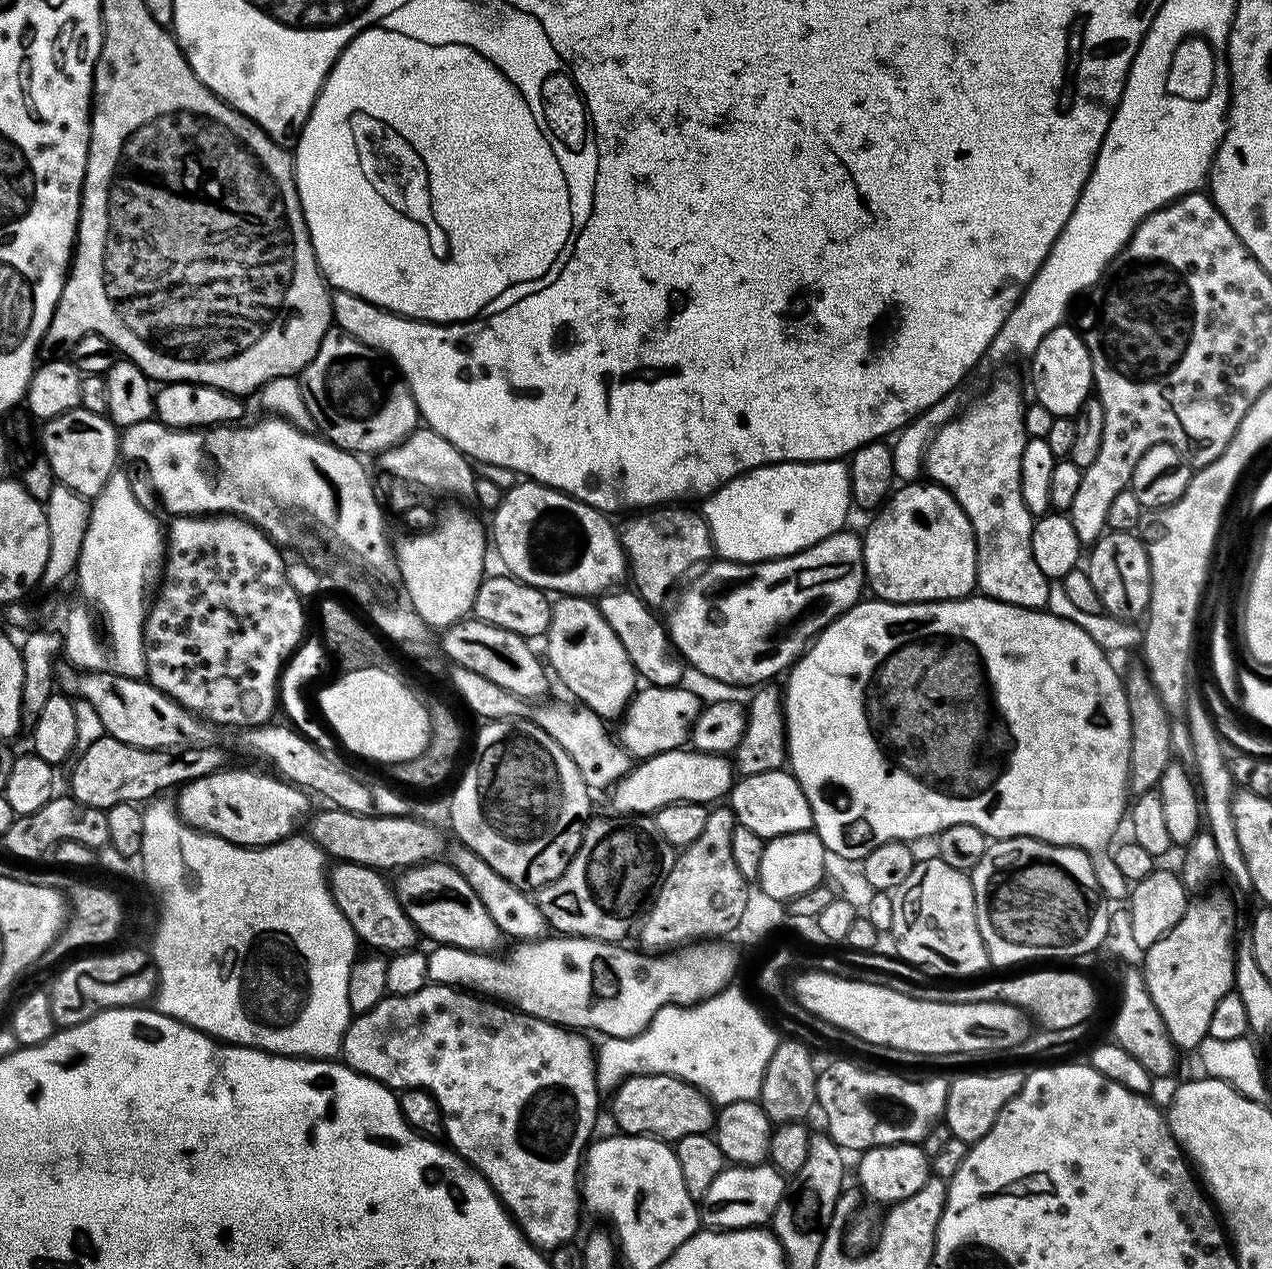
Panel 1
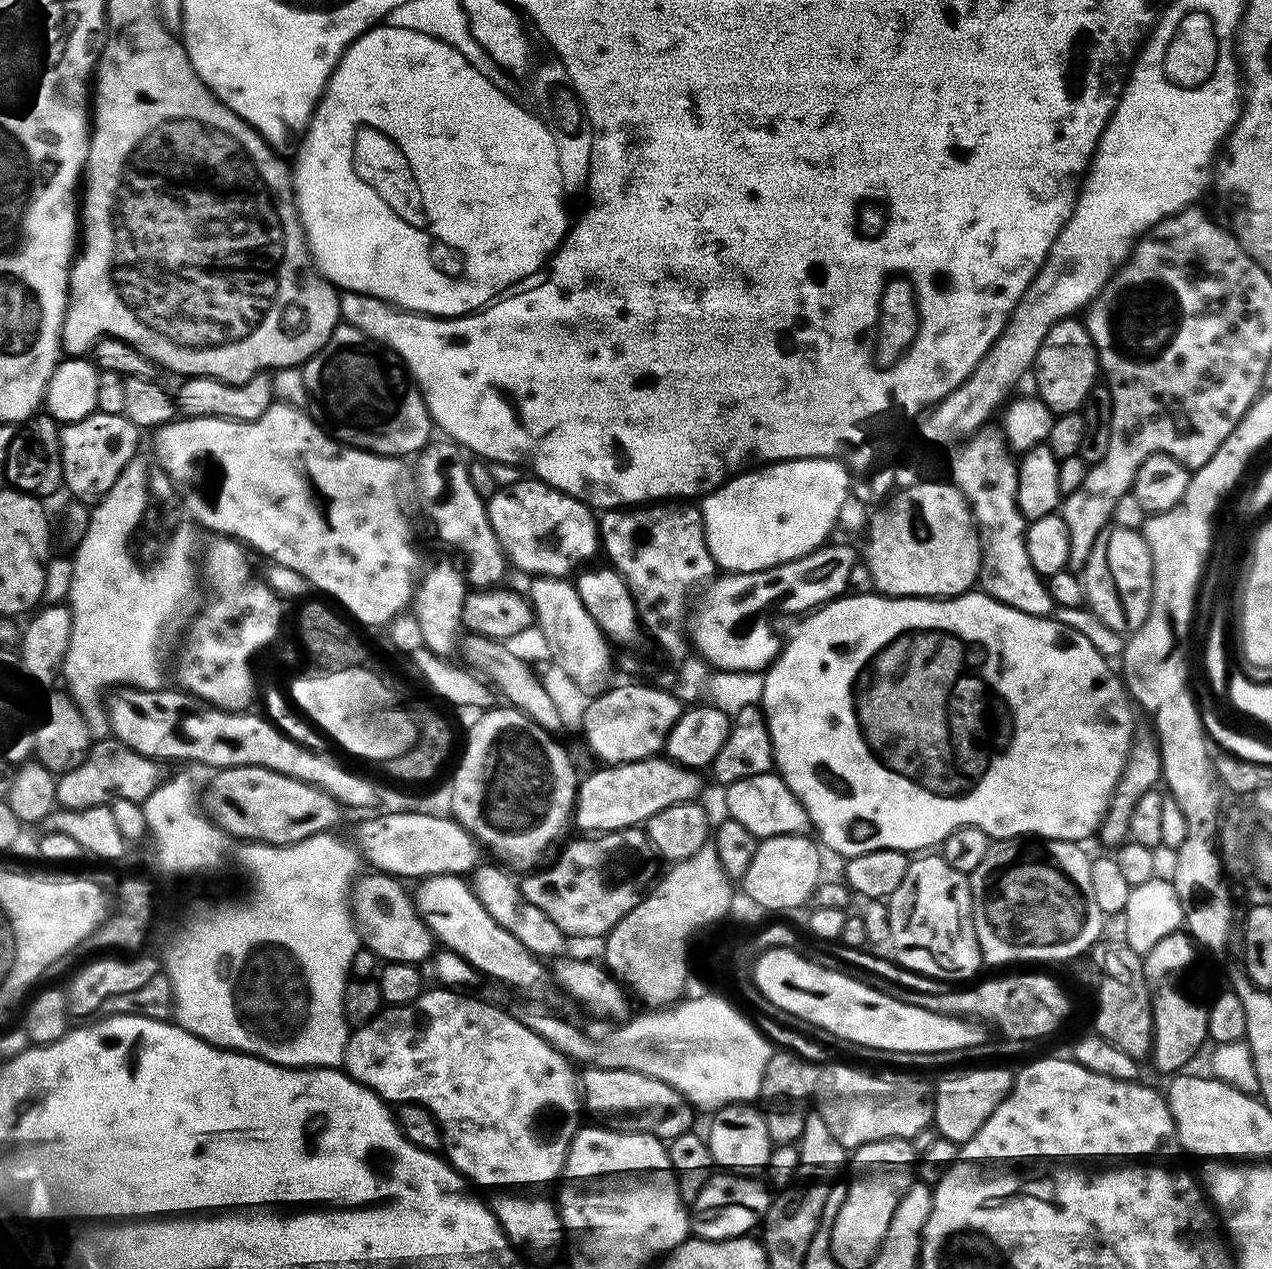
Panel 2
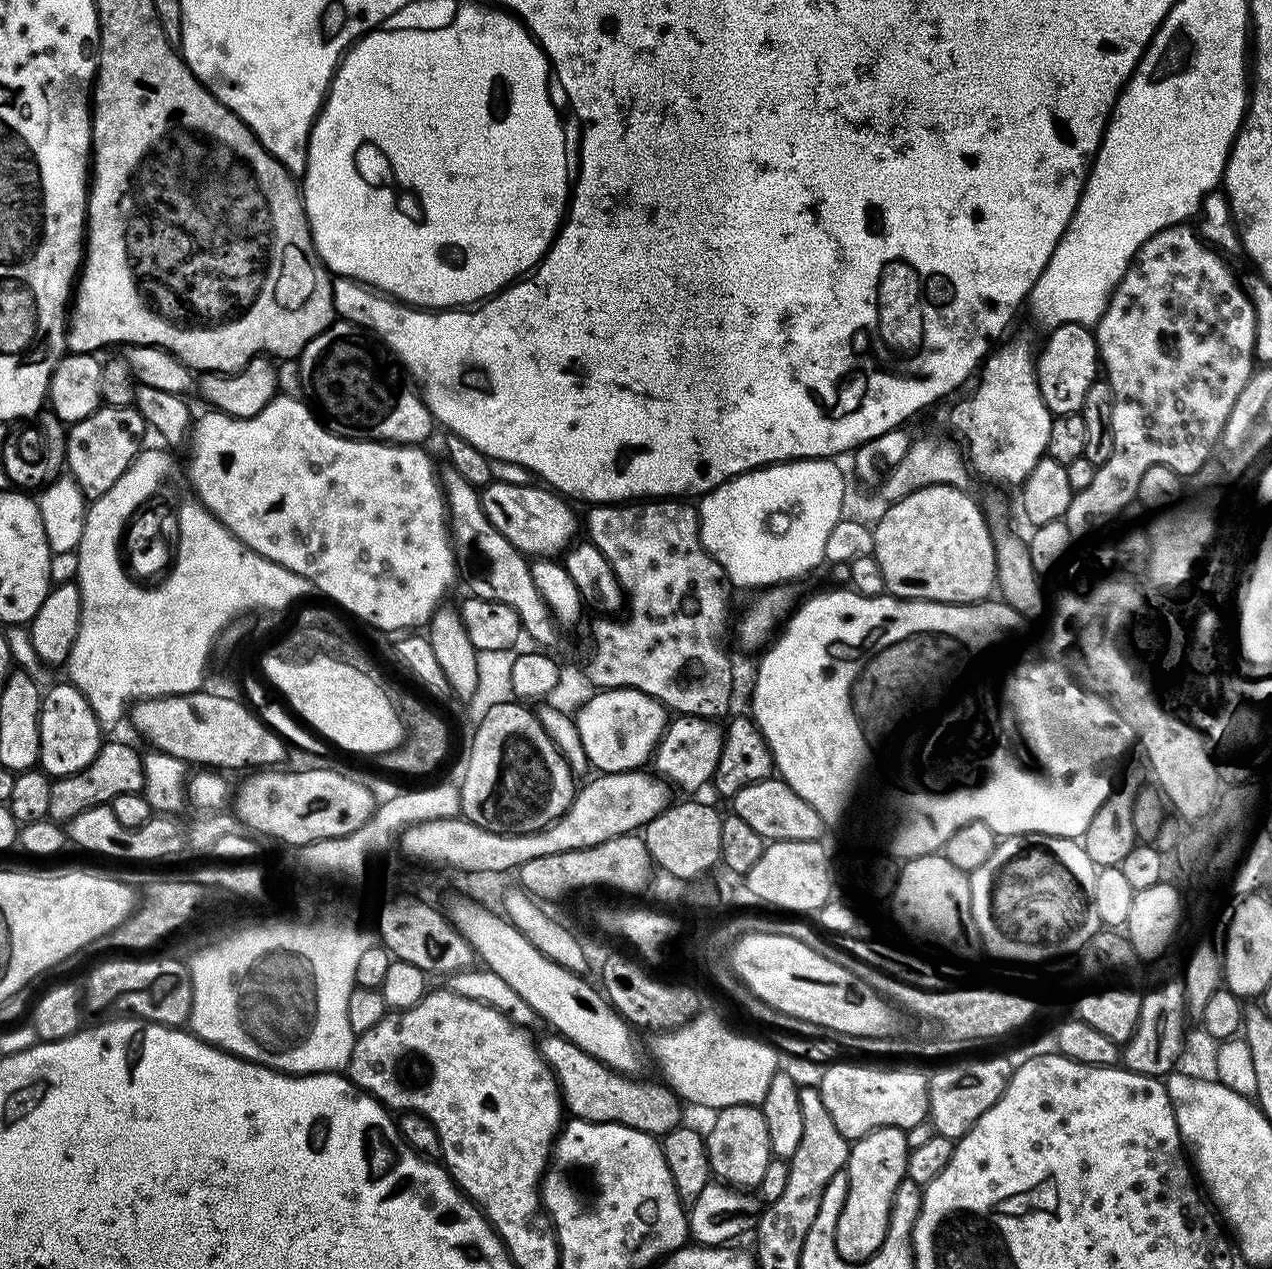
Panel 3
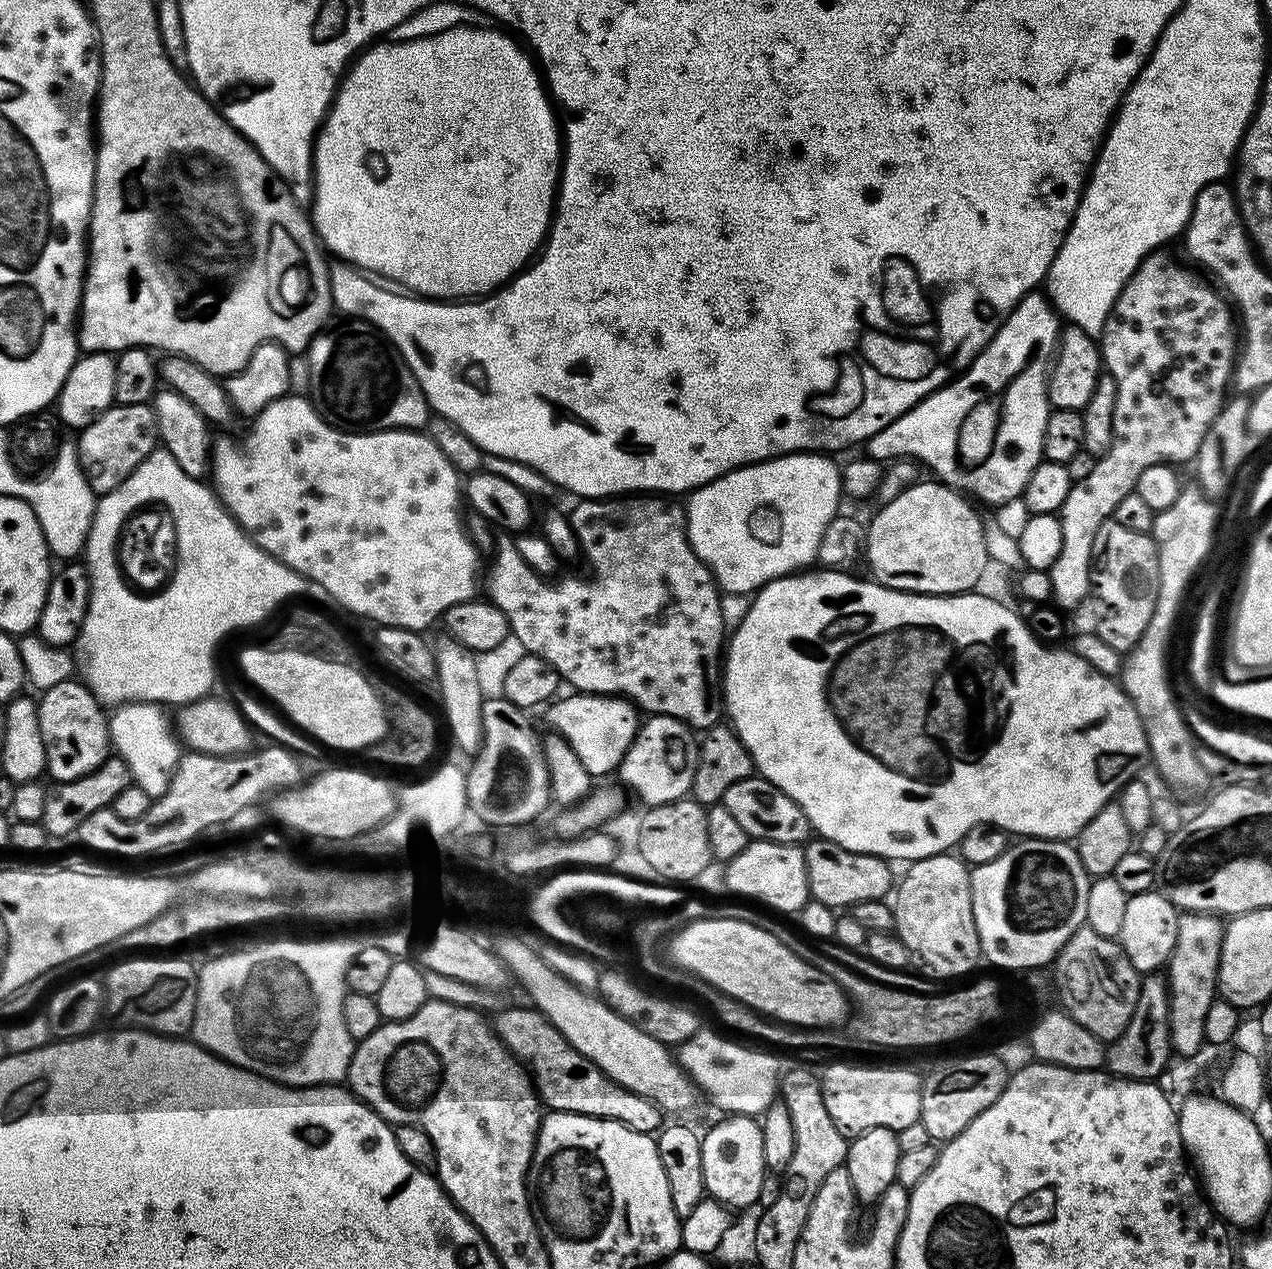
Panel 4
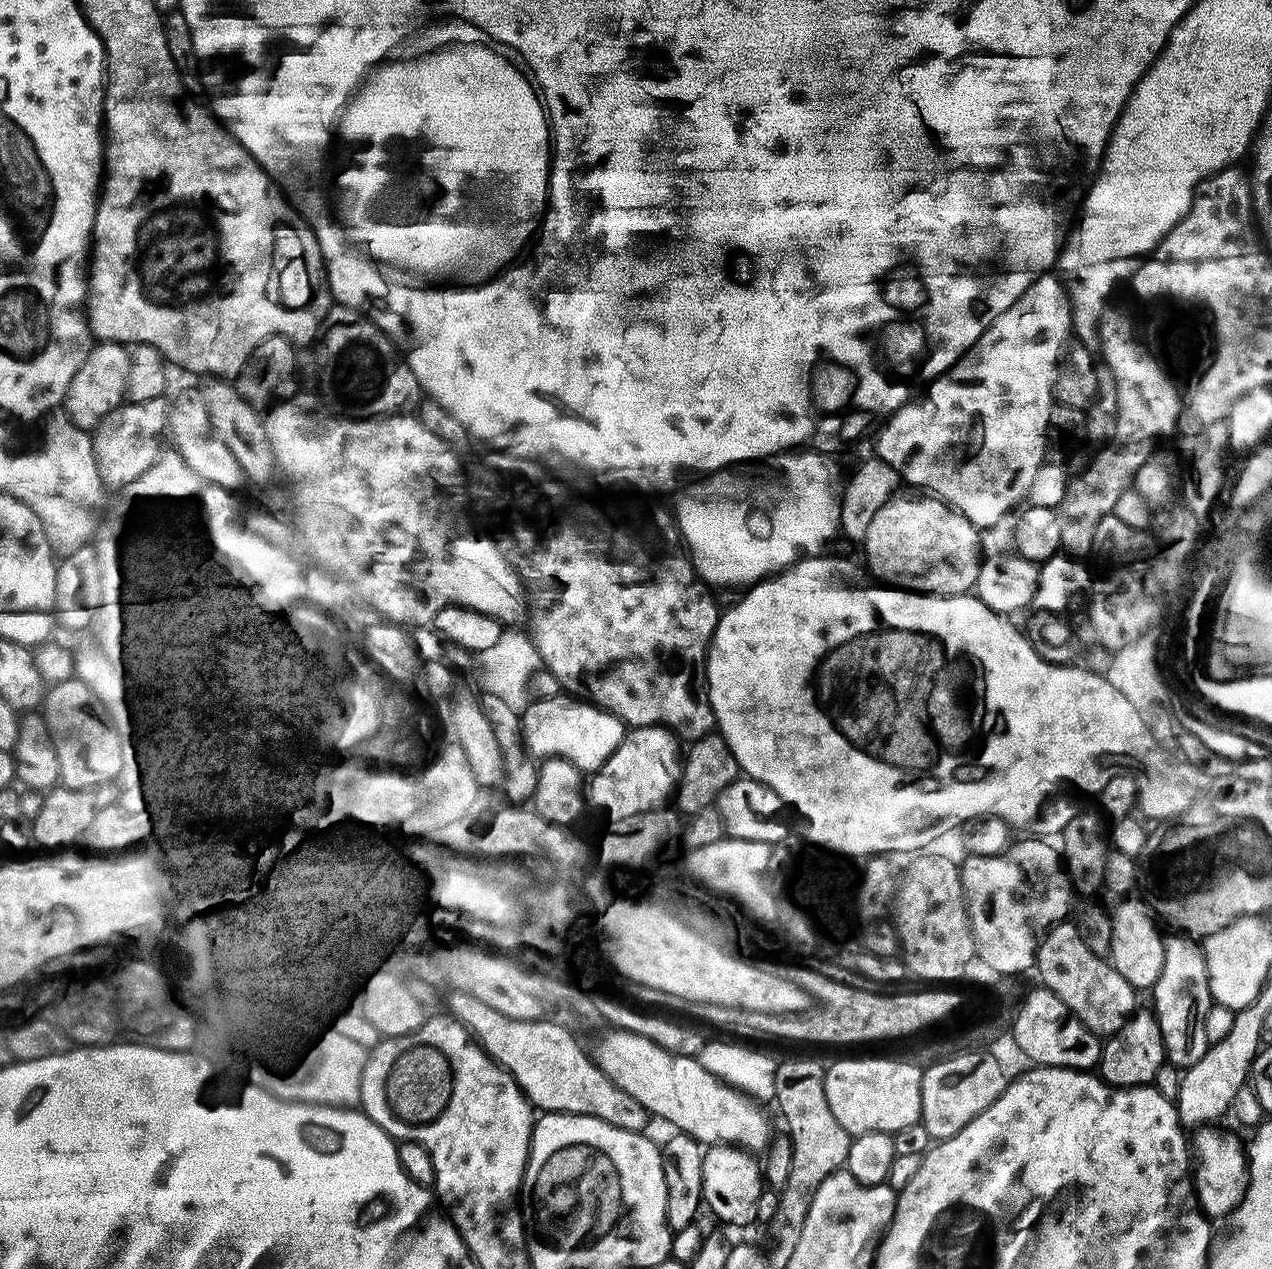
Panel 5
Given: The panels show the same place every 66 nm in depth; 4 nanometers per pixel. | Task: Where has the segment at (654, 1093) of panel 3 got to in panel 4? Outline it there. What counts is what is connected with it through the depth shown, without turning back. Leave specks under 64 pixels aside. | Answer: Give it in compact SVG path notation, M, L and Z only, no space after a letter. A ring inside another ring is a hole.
M514 1008L510 1012L501 1011L494 1020L494 1031L504 1043L504 1047L526 1066L534 1081L534 1087L539 1099L544 1100L553 1112L573 1112L579 1116L593 1116L599 1120L613 1120L619 1124L625 1124L630 1130L635 1132L655 1133L661 1127L662 1110L653 1100L648 1100L636 1092L631 1092L629 1088L623 1088L620 1084L614 1083L610 1077L596 1064L591 1064L578 1049L569 1044L568 1039L554 1027L545 1016L541 1016L535 1010L527 1012L524 1008Z

